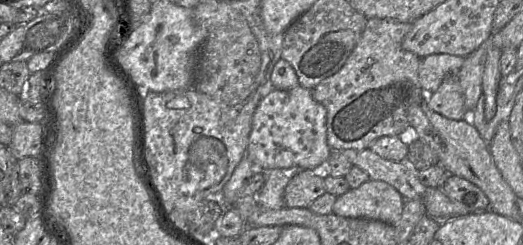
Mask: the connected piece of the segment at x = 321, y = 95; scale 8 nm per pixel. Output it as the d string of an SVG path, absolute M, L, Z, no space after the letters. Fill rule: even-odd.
M369 18L342 68L312 90L313 98L326 109L327 143L333 151L369 149L376 139L400 135L410 127L409 107L427 97L418 77L422 58L402 47L412 25L393 19Z

